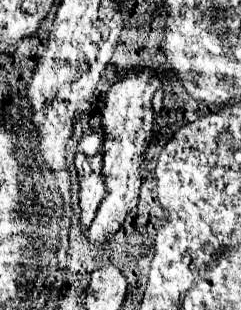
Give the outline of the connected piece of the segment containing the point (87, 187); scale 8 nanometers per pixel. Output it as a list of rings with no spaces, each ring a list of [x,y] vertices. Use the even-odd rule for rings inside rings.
[[[76,153],[76,171],[80,177],[80,223],[86,229],[96,217],[96,209],[104,199],[104,175],[102,175],[102,157],[104,153],[96,153],[96,157],[84,157],[84,153]]]

